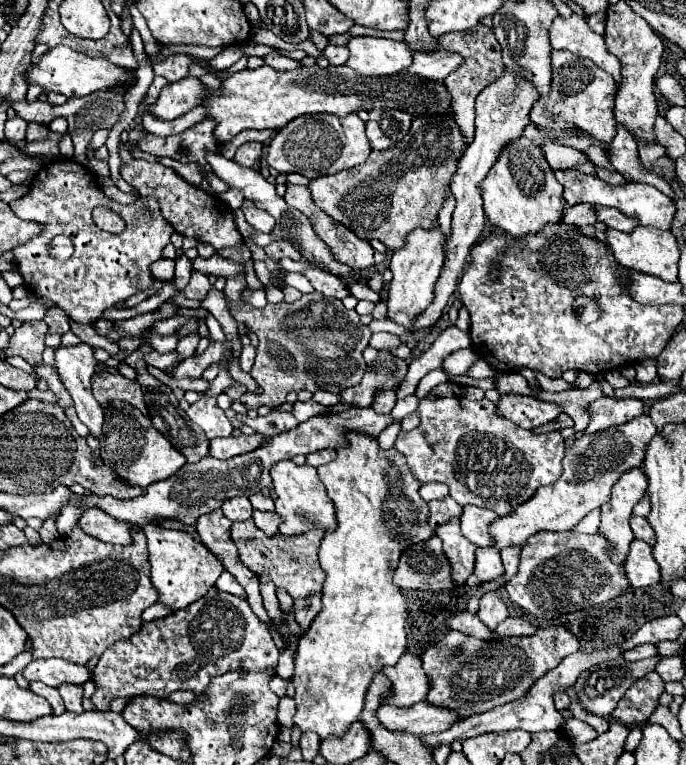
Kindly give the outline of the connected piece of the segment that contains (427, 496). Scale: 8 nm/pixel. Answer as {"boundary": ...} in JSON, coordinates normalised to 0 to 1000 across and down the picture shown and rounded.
{"boundary":[[[625,631],[625,634],[617,634],[611,644],[620,655],[631,655],[631,652],[643,652],[643,650],[655,647],[655,639],[646,631]]]}

